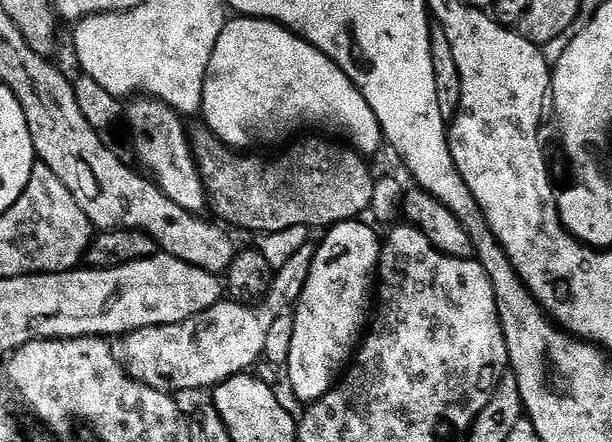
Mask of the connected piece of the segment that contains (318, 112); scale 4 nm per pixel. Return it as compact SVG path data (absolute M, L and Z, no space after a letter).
M233 16L226 21L205 73L200 117L205 118L204 125L222 144L242 152L257 148L253 146L260 142L277 142L304 126L309 132L324 132L352 146L362 156L370 156L383 146L379 120L357 85L326 54L268 18Z

